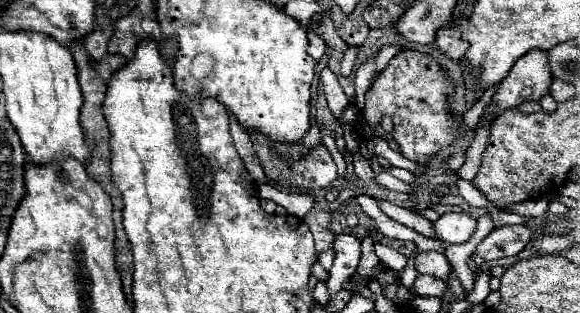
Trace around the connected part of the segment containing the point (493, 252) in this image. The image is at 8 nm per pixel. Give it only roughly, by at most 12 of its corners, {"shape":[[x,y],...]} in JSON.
{"shape":[[527,225],[493,229],[475,249],[483,261],[513,257],[533,239]]}

